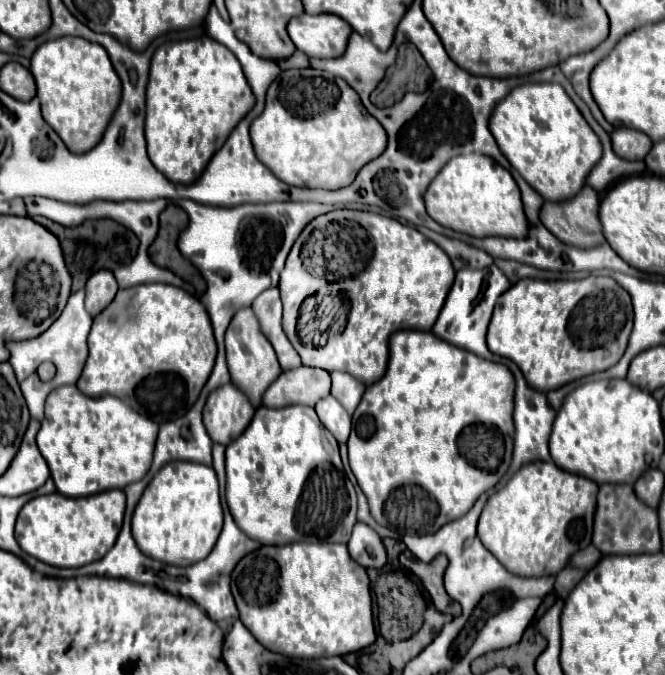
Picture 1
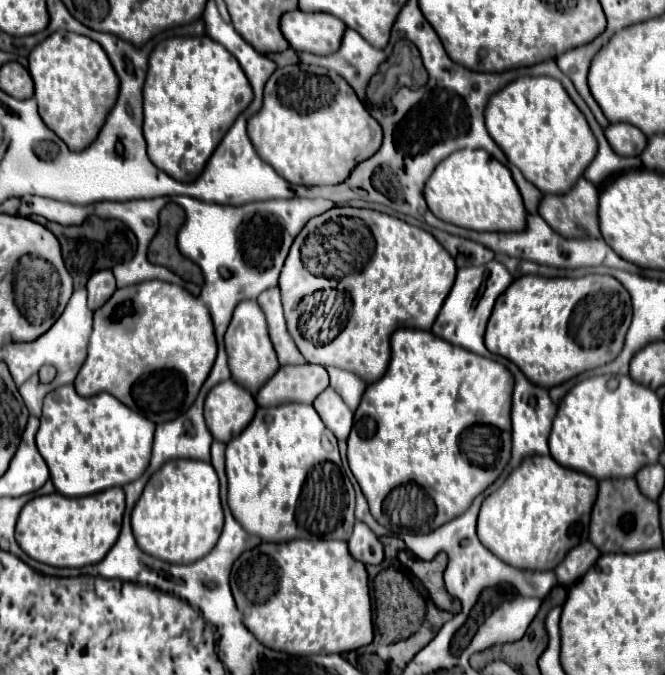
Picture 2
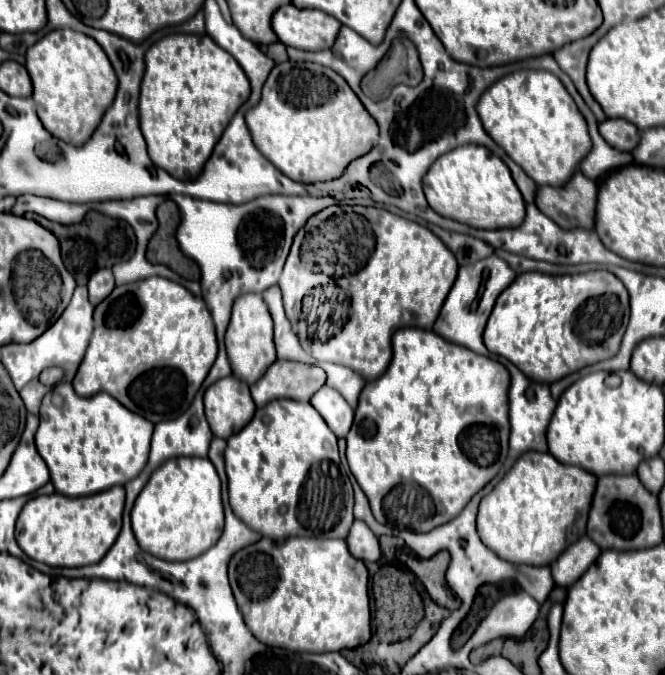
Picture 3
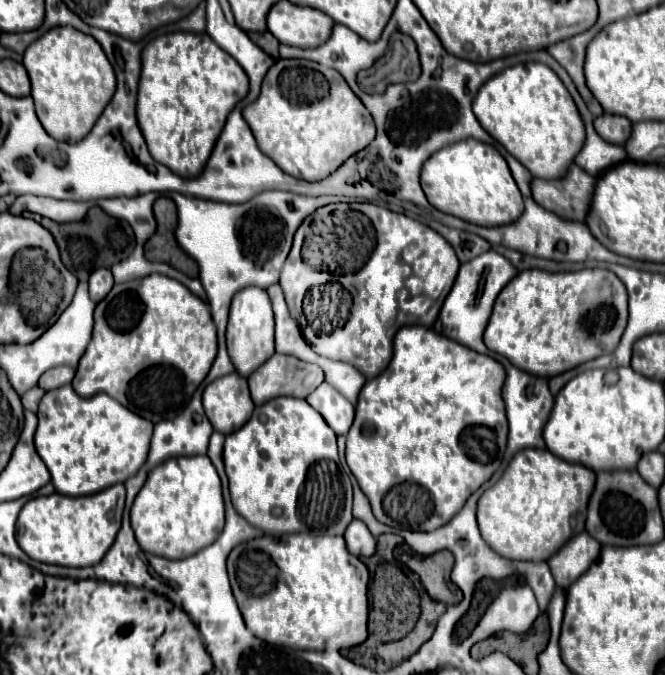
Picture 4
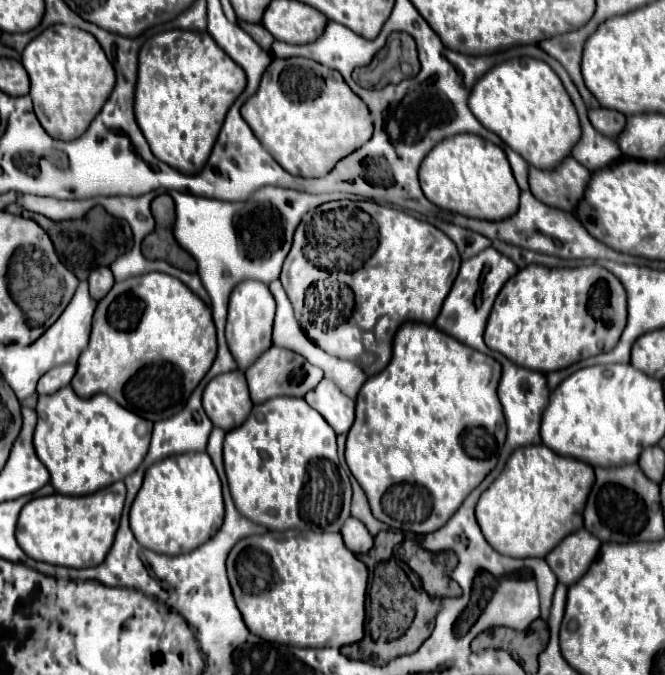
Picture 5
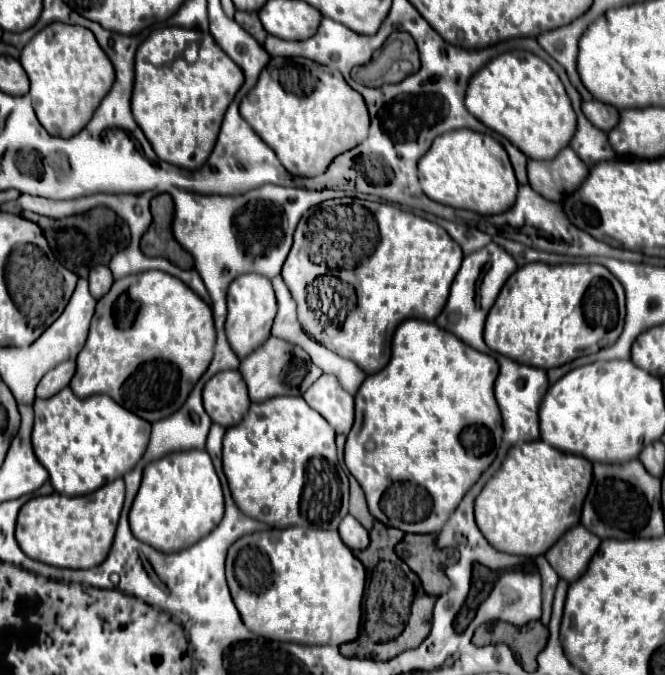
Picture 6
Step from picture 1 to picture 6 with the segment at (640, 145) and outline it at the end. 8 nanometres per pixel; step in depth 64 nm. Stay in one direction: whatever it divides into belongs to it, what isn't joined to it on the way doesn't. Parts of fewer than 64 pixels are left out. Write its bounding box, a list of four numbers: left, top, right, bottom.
[582,100,618,132]

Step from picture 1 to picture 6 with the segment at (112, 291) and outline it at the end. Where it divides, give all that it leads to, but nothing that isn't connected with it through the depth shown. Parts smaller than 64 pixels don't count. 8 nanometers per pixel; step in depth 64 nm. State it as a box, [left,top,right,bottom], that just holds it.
[90,264,114,300]

